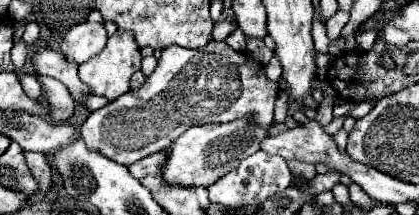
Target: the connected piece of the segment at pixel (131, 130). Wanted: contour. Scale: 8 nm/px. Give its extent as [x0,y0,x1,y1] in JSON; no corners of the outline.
[81,40,279,166]

